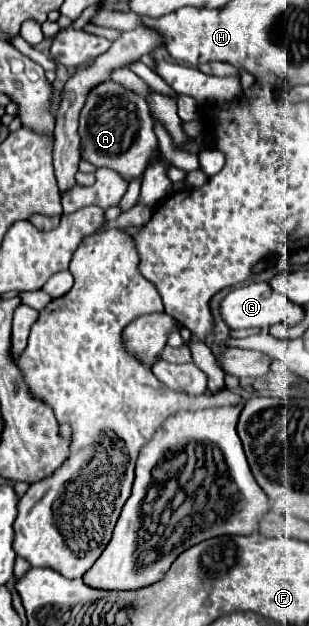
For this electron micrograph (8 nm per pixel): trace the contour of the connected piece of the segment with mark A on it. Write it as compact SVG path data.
M105 80L87 94L79 114L77 132L81 136L81 158L97 168L117 170L127 182L131 182L143 174L151 156L159 148L153 126L155 122L153 118L149 122L149 108L143 96L113 80Z

